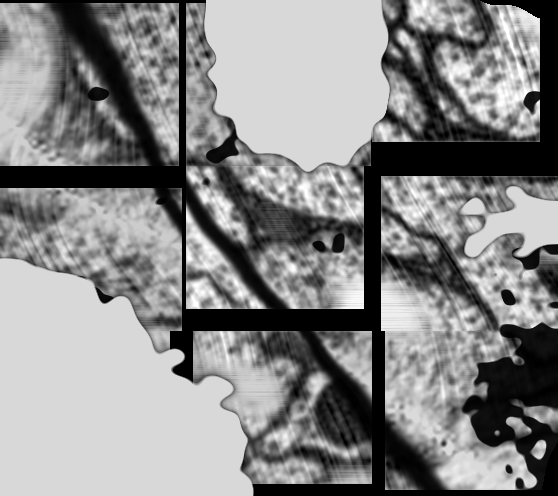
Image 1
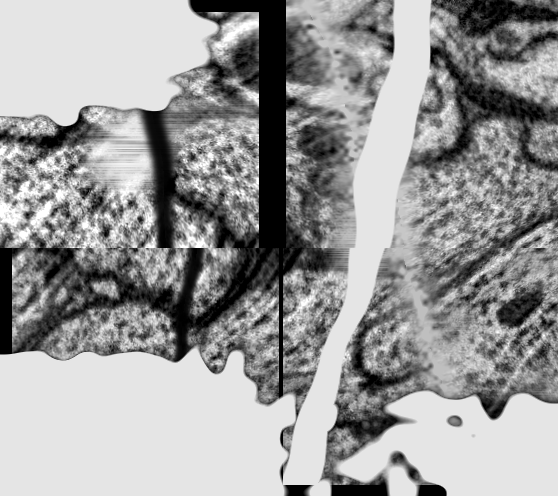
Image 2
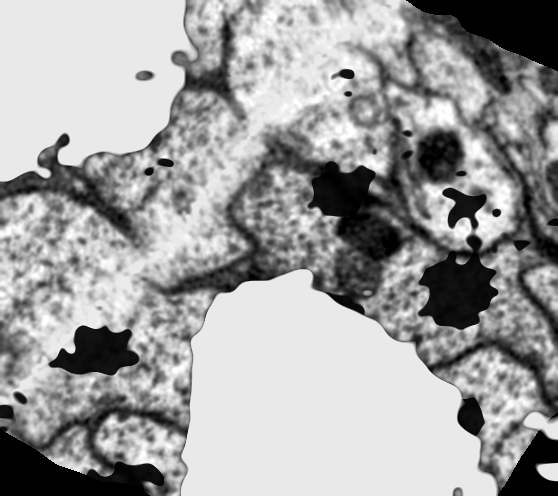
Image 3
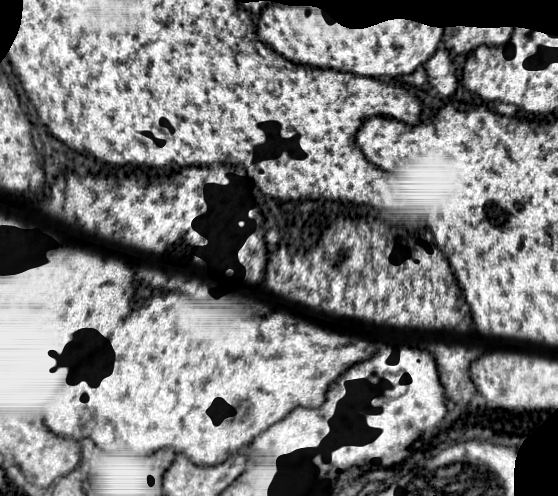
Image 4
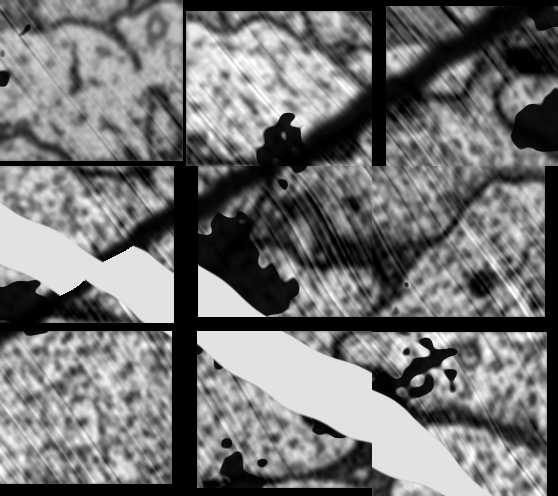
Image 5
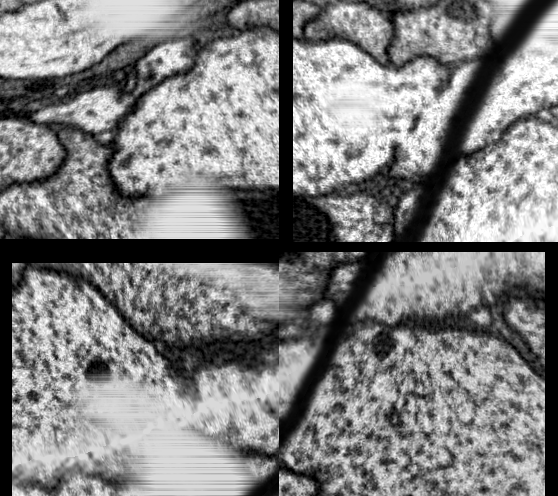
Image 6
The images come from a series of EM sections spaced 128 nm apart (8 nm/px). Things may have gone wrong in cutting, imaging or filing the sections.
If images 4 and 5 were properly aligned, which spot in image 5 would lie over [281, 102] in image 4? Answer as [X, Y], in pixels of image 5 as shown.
[238, 420]

